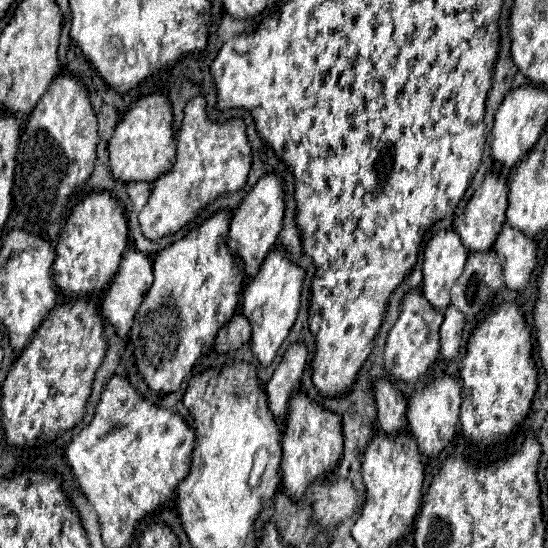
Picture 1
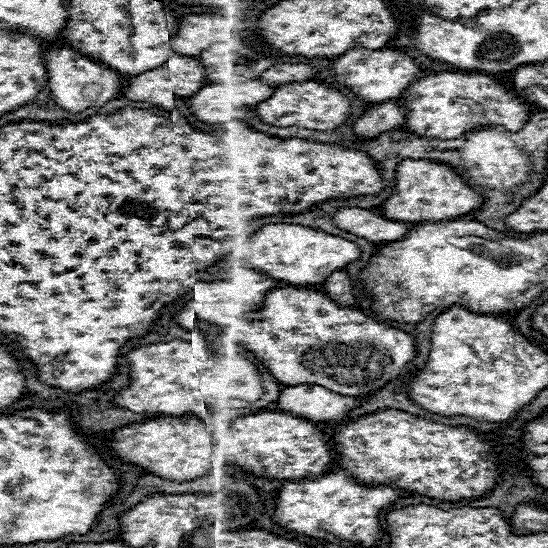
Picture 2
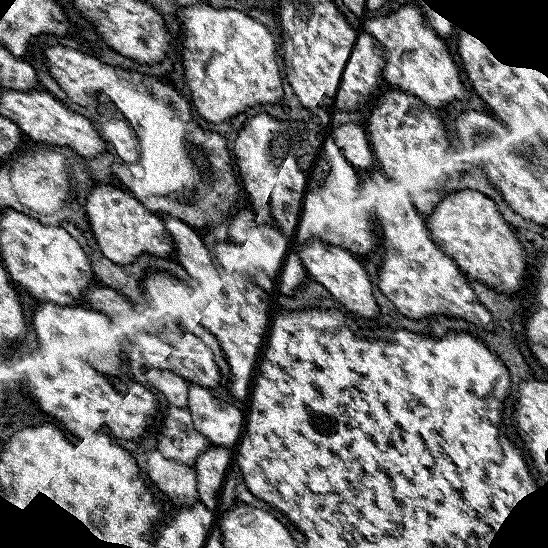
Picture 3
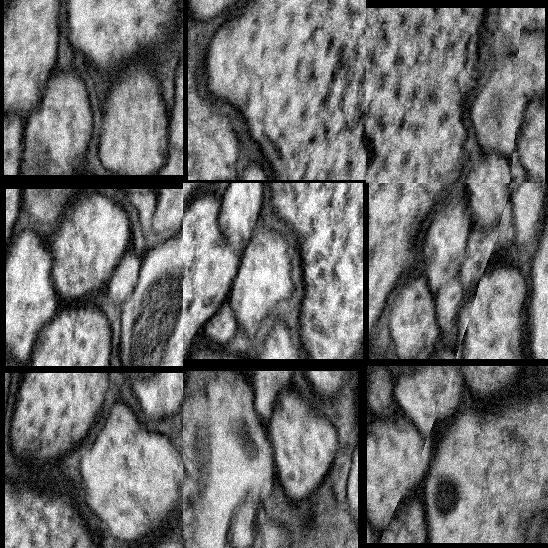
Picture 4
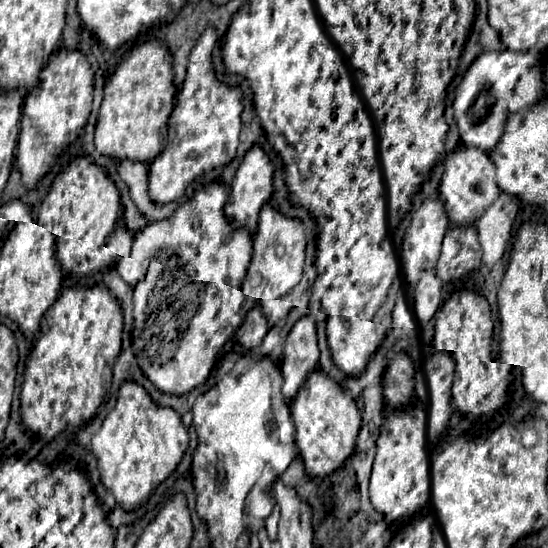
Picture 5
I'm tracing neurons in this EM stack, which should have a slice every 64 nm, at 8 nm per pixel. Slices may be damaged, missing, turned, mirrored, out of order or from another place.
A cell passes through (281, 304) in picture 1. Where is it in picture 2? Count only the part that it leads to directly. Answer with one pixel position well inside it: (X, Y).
(299, 255)

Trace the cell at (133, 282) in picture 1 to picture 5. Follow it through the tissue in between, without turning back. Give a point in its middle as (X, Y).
(132, 268)

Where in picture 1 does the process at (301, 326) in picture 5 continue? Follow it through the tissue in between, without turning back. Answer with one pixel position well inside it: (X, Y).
(286, 379)

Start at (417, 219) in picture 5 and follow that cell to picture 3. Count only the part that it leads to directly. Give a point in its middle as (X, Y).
(222, 425)

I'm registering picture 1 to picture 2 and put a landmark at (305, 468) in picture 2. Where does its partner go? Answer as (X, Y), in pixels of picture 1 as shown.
(62, 262)

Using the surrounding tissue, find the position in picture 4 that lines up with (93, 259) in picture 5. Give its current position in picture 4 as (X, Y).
(85, 278)

